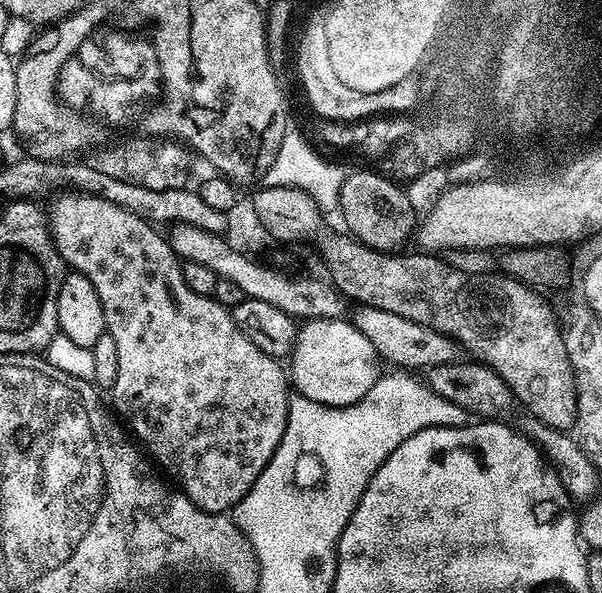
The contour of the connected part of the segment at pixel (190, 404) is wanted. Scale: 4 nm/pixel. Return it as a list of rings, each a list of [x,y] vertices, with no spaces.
[[[81,193],[59,195],[62,196],[51,207],[48,207],[48,222],[50,233],[54,236],[54,248],[62,254],[67,268],[73,269],[77,274],[88,277],[88,281],[92,281],[100,297],[100,305],[104,305],[106,330],[112,337],[112,341],[116,341],[116,357],[120,361],[120,369],[116,372],[116,381],[112,388],[115,407],[113,410],[119,416],[123,415],[121,418],[128,424],[137,442],[152,456],[153,462],[159,468],[167,467],[182,482],[179,483],[181,490],[186,492],[197,507],[203,507],[211,513],[229,512],[252,489],[256,477],[264,473],[268,461],[272,461],[284,437],[284,429],[290,412],[292,387],[288,382],[288,375],[283,364],[268,353],[264,353],[256,345],[252,345],[252,341],[248,341],[248,337],[244,337],[244,333],[236,325],[233,314],[211,297],[216,289],[218,275],[212,273],[208,265],[200,265],[196,261],[181,263],[170,247],[169,238],[163,232],[161,235],[161,230],[157,226],[153,226],[151,231],[102,231],[102,215],[118,215],[118,211],[114,211],[116,205],[112,201]]]

